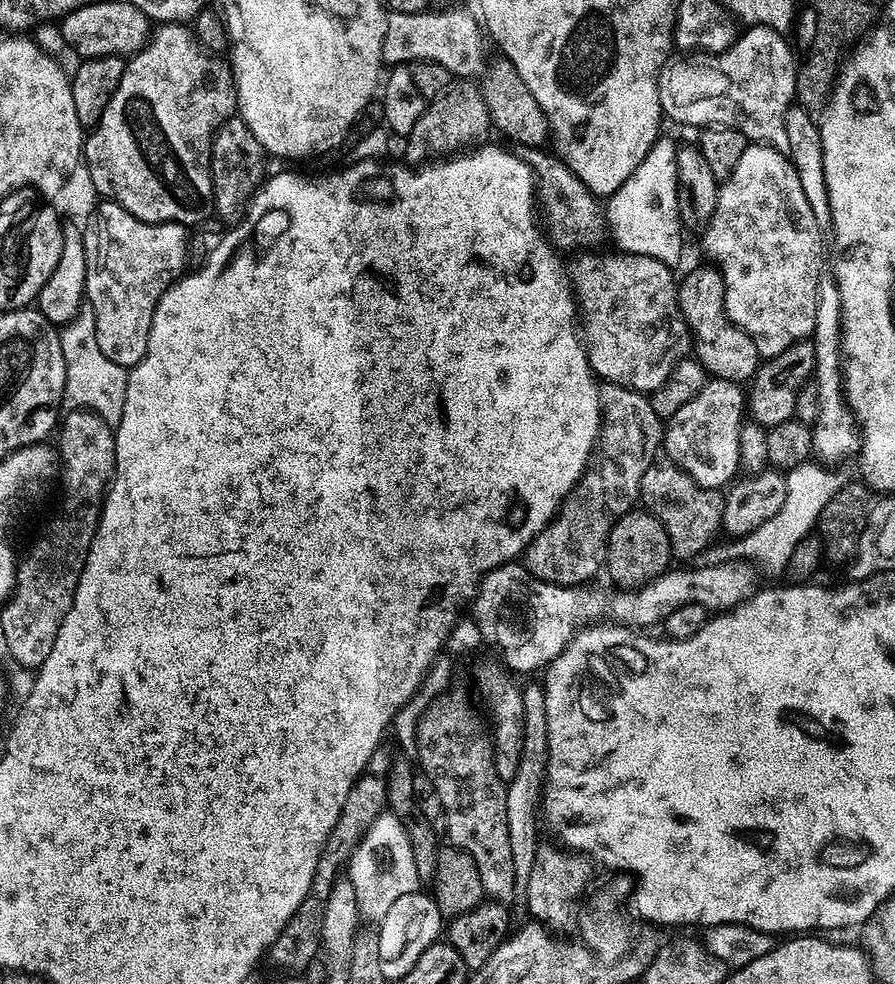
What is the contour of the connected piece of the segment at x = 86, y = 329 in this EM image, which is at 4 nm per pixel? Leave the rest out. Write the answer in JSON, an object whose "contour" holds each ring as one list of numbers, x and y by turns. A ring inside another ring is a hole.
{"contour":[[86,302,82,303,76,316,63,325,59,333,63,361,66,363,63,409,68,412,79,410,96,412,108,425,115,428,122,418,128,372,127,369,110,361,110,358,99,349,93,308]]}

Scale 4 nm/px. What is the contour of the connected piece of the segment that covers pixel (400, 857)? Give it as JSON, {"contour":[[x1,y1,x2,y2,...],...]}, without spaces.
{"contour":[[385,810,380,813,380,816,375,817,372,825,361,837,346,865,346,878,354,886,354,894,360,907,361,917,370,918,373,922,381,921,390,906,402,894,410,894,421,887,422,881,418,874,418,866,414,866,414,853,410,851,410,838,406,838,406,830,402,826,402,822,398,822,398,818,391,810]]}

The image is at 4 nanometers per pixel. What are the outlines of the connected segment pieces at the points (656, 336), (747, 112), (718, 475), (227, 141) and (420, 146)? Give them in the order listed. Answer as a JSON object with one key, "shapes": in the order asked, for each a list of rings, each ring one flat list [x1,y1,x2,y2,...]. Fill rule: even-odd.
{"shapes":[[[588,250,580,256,572,264,572,276,570,272,570,288,574,293,575,307,578,309,578,332,582,337,582,347,584,353,588,356,588,364,592,368,593,373,601,381,610,384,621,384,623,388,633,388,636,392,643,392,650,394,654,390,658,390,658,386,662,384,670,374,670,370,680,360,685,359,693,351,692,334,689,332,684,315,680,313,678,306,678,298,676,297,676,290,678,287,677,277,672,277,673,269,669,265,658,262,649,256,642,254,634,254,633,252,626,252,623,250,611,250,603,256,597,250]],[[752,26,744,31,726,50,692,50,681,55,681,60,665,64,658,78,660,111,680,124,737,128,749,142,784,150,784,114,796,95,793,45,787,44,775,28]],[[708,379,694,398,666,422,662,448,676,464,703,488,723,489,737,479,740,469,738,434,746,416,746,392,729,380]],[[239,115,231,118,216,131,212,140,212,185,214,186,215,215,221,216,228,226,236,226,244,216,244,208,249,207,250,201,256,195,266,175,264,162,266,153,258,138,240,119]],[[457,79,441,96,425,107,422,118,418,118,418,126,414,126,414,130,406,137,409,160,407,163,420,166,433,158,448,158,469,146,483,145,487,141,484,139,488,132,490,133,488,107,479,87,471,79]]]}

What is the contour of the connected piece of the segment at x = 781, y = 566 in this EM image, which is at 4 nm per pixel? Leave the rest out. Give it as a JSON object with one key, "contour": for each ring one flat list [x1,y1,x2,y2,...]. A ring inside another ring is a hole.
{"contour":[[816,462,799,464,797,468,787,469,786,502,782,502,782,510,778,510,778,514,774,514,770,522,762,522,762,526,758,526,758,530,754,530,749,536,729,539,732,548,728,548,728,552,732,552,732,556,737,560,761,560,770,575,776,576,779,572,781,575,788,567,794,546,798,546,798,542,802,542,802,538,809,536,817,527,826,502,830,502,836,493,837,481,832,481,832,476,828,472,831,471]]}

